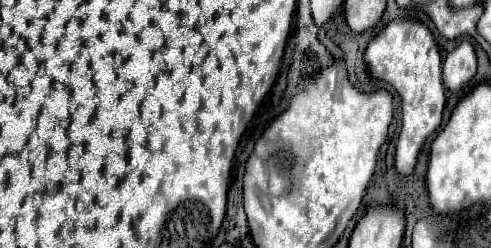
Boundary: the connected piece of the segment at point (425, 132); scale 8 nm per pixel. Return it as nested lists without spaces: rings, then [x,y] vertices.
[[[392,19],[366,47],[364,61],[376,79],[390,83],[402,99],[402,129],[396,141],[396,171],[410,175],[420,147],[442,123],[446,105],[442,83],[442,57],[430,29],[414,19]]]

